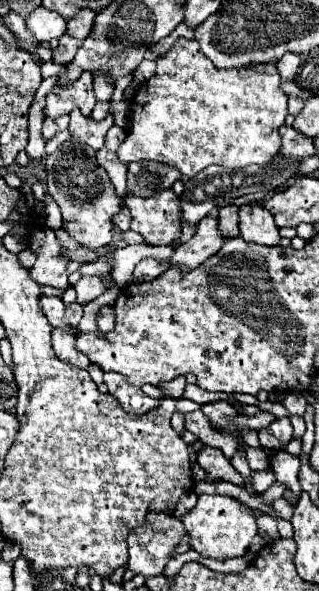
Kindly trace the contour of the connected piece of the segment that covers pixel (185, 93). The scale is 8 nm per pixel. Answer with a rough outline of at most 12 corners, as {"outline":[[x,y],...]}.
{"outline":[[179,38],[117,148],[193,178],[269,164],[275,64],[219,70]]}

